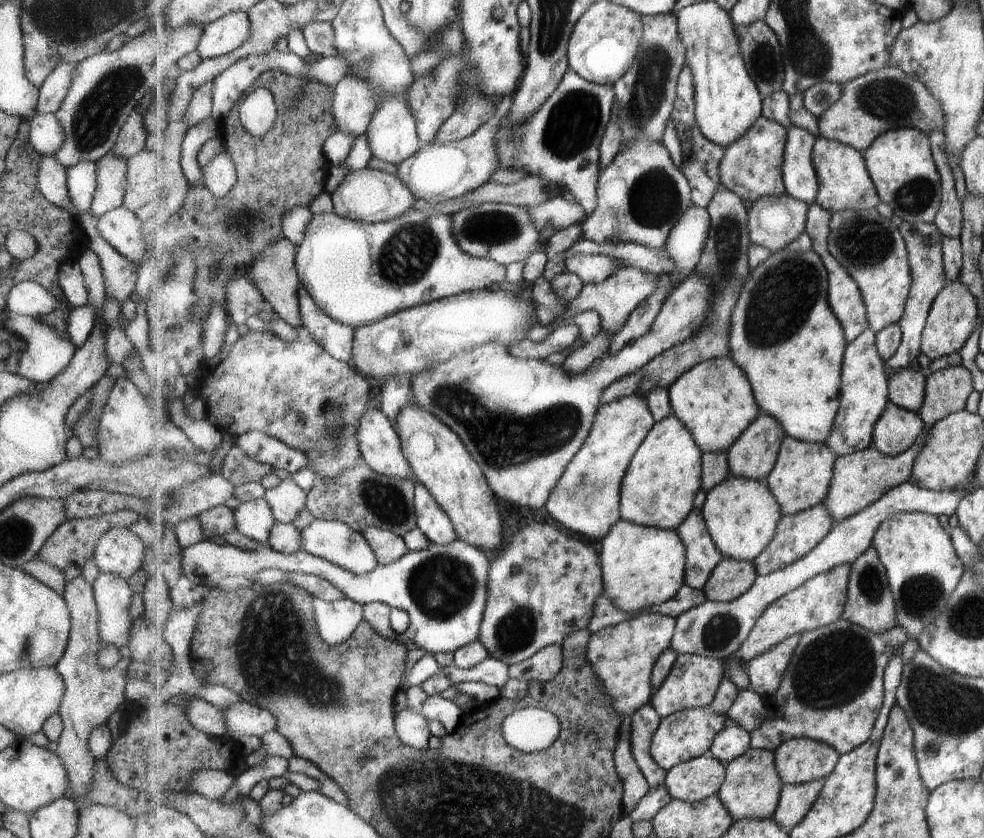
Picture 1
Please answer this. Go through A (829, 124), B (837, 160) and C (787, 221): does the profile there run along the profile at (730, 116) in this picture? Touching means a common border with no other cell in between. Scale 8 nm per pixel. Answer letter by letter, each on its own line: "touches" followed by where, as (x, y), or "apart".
A: apart
B: apart
C: apart

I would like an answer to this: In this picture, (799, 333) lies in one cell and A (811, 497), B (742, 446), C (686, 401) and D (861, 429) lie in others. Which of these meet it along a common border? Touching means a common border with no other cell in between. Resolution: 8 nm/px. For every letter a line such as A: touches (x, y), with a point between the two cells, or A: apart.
A: touches (805, 440)
B: touches (776, 419)
C: touches (749, 381)
D: touches (841, 394)

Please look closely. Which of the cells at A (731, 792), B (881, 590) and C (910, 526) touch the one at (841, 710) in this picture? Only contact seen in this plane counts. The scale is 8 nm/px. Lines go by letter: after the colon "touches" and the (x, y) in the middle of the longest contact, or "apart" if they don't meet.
A: touches (764, 748)
B: touches (869, 629)
C: touches (904, 629)

